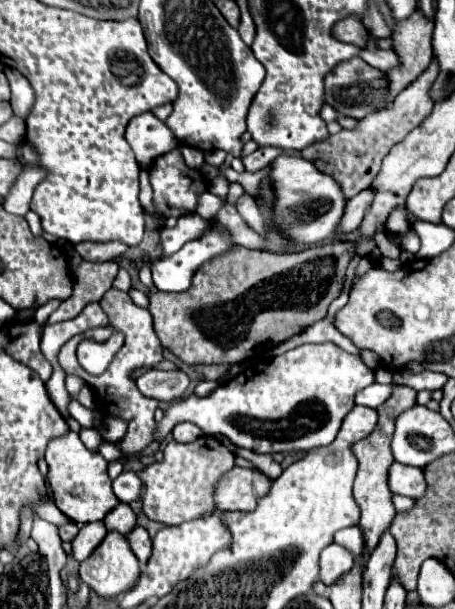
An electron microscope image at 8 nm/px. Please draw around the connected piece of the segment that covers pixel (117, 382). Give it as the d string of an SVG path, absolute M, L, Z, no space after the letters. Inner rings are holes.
M110 289L106 291L106 295L102 297L100 301L104 313L108 315L108 327L96 327L96 329L88 329L76 337L72 337L68 343L64 343L64 347L60 349L60 355L58 355L58 361L62 365L62 369L66 373L76 373L78 377L82 377L86 381L86 385L92 387L94 391L94 399L96 399L96 411L100 411L102 415L106 417L118 417L122 421L126 421L128 425L128 431L126 435L116 443L116 447L122 451L122 455L130 457L130 455L136 455L140 453L142 449L146 449L152 441L154 441L154 433L156 433L156 421L154 421L154 411L158 409L158 401L152 401L152 399L146 399L138 387L136 387L136 381L132 377L132 373L136 369L142 369L142 367L156 367L158 363L162 363L164 355L162 355L162 345L160 345L160 339L154 331L154 325L152 325L152 315L148 309L142 309L138 307L128 293L124 291L118 291L118 289ZM112 333L122 333L124 335L124 345L122 349L116 353L114 361L110 363L110 367L100 375L100 377L94 377L90 373L86 373L78 361L76 361L76 345L82 341L82 337L92 337L96 341L104 341L108 339Z

